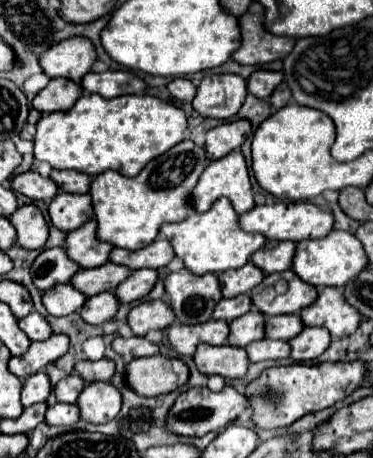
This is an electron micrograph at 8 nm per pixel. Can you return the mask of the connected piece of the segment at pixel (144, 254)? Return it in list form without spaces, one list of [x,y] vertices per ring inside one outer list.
[[[155,240],[149,246],[129,252],[123,248],[113,248],[109,254],[109,262],[127,266],[129,270],[139,270],[139,268],[163,268],[173,260],[173,248],[167,240]]]

